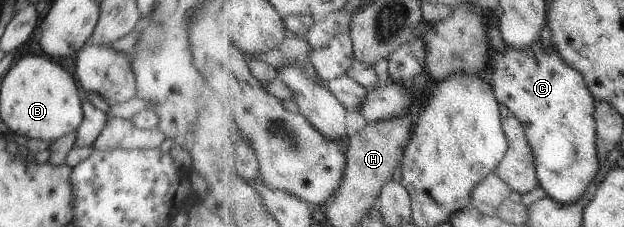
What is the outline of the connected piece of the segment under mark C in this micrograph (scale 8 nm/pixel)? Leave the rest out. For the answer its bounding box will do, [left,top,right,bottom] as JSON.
[489,42,601,204]

